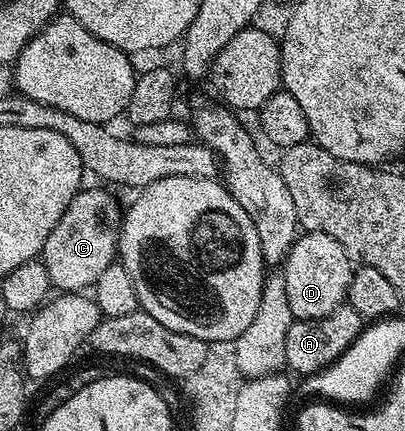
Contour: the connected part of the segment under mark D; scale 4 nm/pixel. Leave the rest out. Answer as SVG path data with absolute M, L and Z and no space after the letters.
M303 232L289 250L286 260L281 265L281 274L285 278L285 294L289 298L289 310L293 310L296 320L316 320L333 314L339 304L344 303L349 290L353 262L341 250L341 242L329 238L329 234L320 232Z

